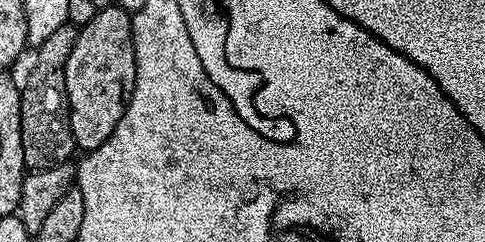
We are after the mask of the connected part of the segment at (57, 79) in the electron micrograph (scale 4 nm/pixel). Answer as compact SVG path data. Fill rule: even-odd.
M65 24L57 28L41 46L35 47L36 63L28 74L28 83L23 83L20 92L22 104L22 156L29 171L54 168L69 161L72 150L77 149L76 141L70 128L70 112L66 96L66 60L74 52L74 40L77 27Z

